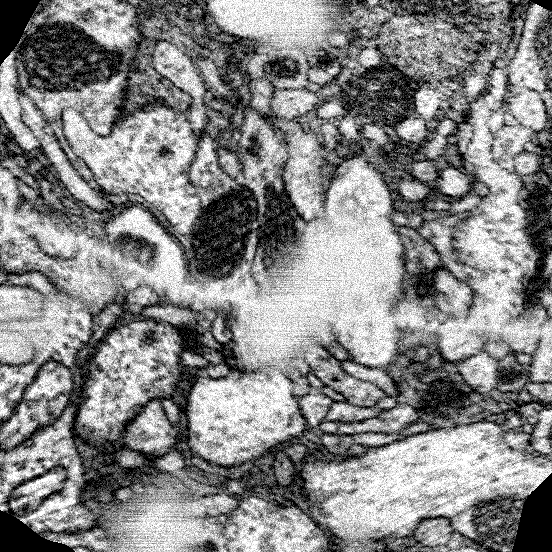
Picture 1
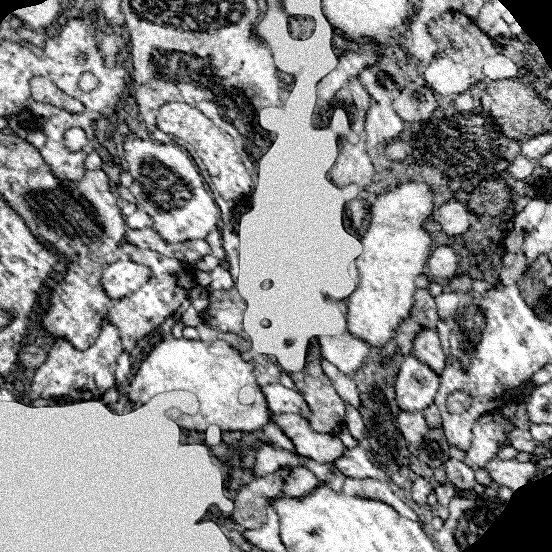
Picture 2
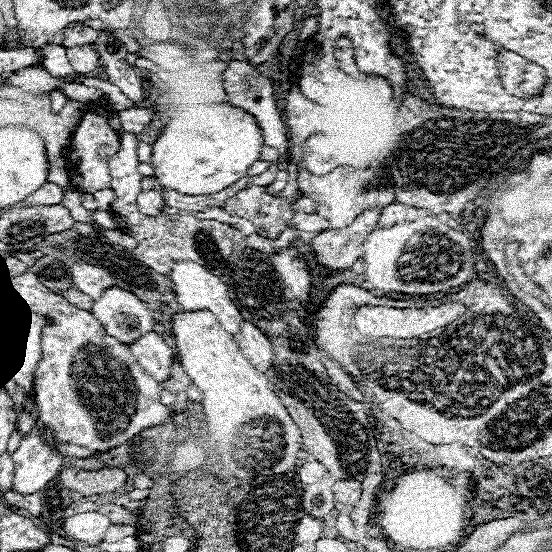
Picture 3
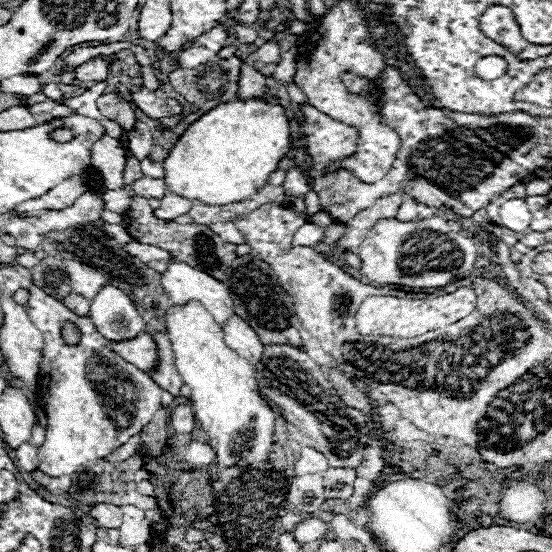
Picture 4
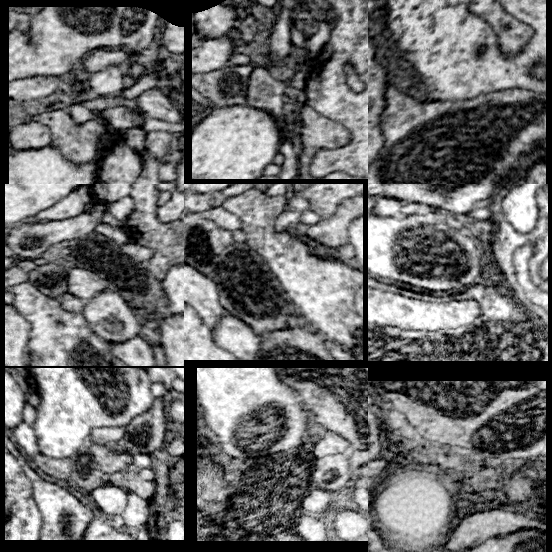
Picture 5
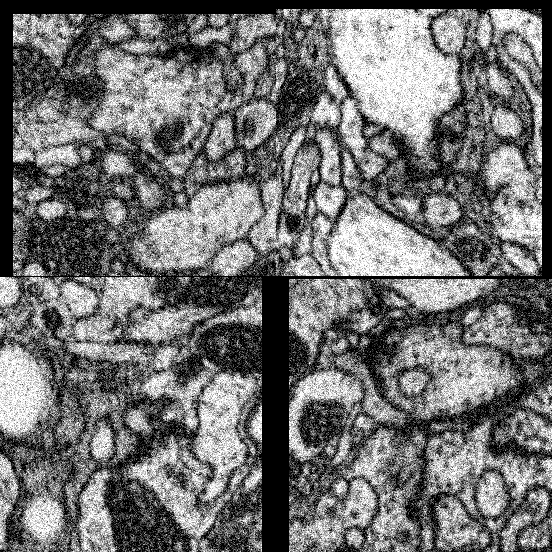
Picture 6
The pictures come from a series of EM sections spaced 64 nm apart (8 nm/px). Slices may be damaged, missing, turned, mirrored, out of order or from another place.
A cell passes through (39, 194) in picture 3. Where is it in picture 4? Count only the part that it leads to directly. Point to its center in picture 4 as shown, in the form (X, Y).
(60, 199)

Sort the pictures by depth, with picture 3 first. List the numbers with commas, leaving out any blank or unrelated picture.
3, 5, 4, 2, 6, 1

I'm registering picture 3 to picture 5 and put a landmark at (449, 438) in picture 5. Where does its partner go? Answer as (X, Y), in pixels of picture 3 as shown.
(455, 437)

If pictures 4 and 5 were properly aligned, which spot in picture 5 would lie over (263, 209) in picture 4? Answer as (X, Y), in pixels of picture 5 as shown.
(252, 194)

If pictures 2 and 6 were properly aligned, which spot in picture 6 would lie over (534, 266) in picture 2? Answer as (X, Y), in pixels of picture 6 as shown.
(74, 123)

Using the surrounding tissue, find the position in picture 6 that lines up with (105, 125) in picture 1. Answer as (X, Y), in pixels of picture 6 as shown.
(192, 474)

